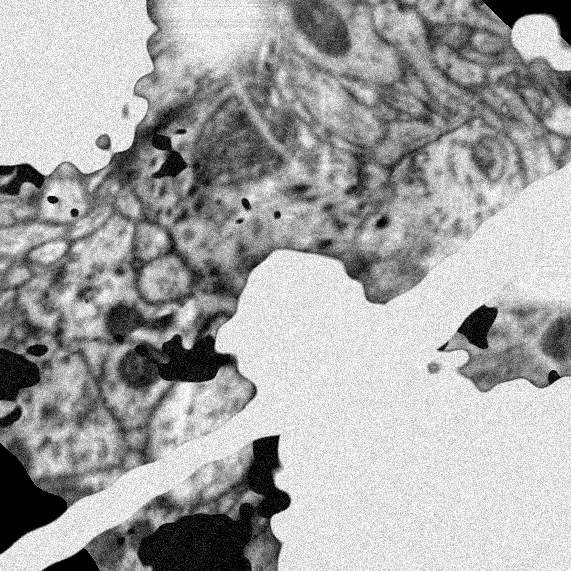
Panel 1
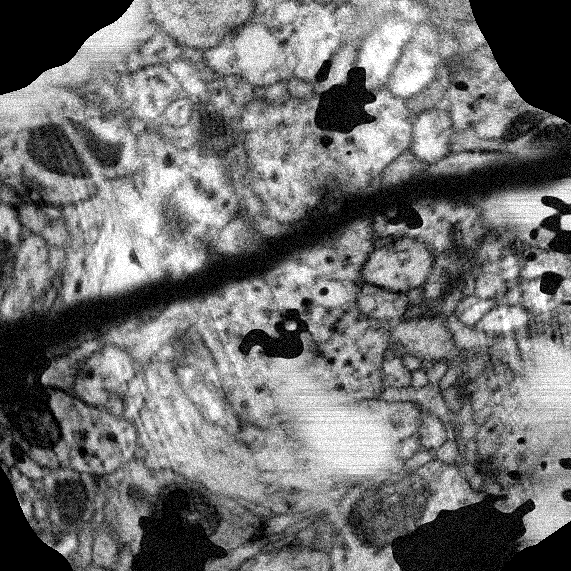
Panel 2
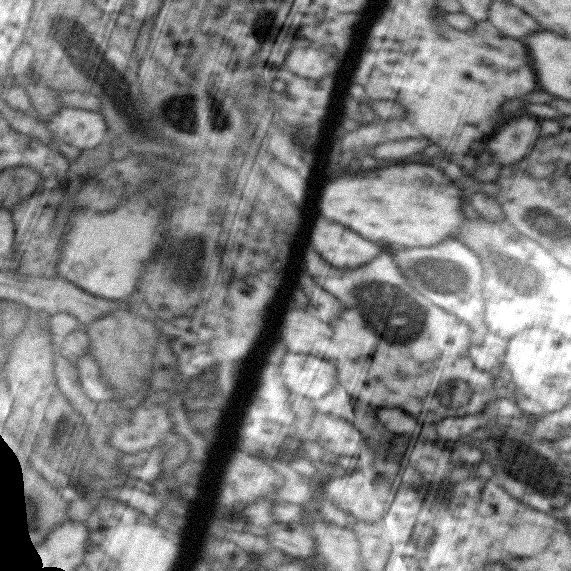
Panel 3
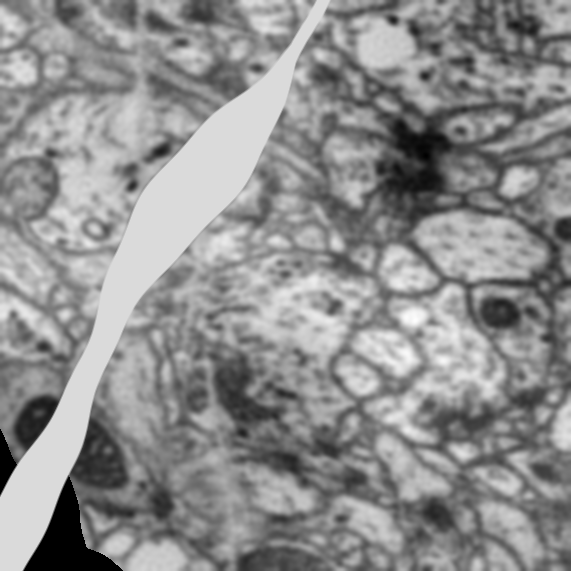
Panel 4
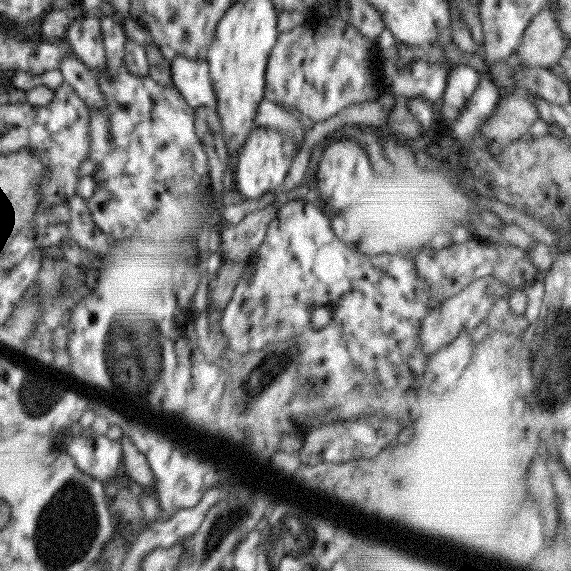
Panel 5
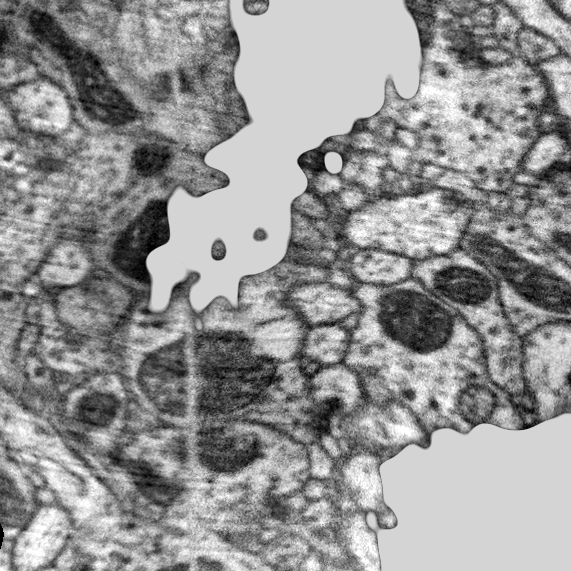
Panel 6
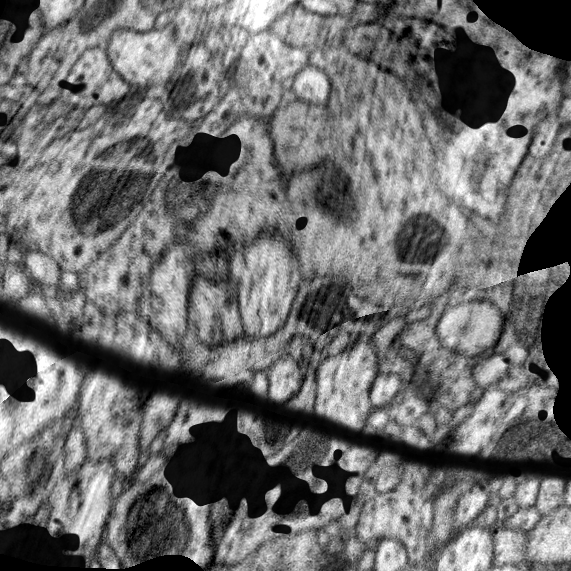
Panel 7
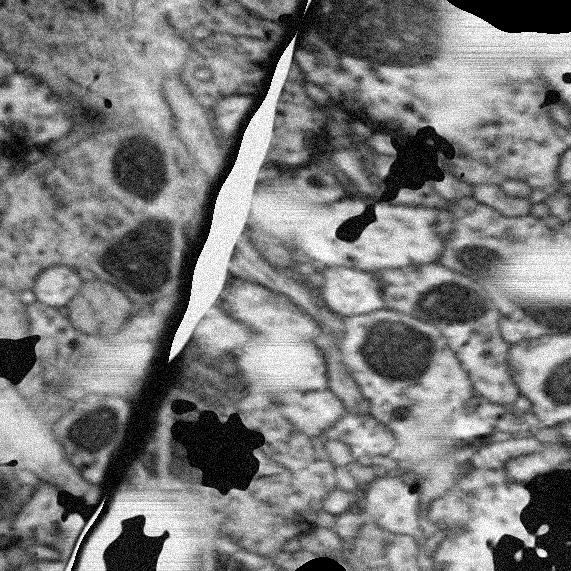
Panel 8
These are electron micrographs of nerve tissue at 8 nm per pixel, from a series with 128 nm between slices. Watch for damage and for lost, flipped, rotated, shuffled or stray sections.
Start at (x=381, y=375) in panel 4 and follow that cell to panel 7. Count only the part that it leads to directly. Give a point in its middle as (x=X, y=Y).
(x=215, y=316)

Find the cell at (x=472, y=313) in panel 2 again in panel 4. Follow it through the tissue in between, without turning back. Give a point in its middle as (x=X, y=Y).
(x=503, y=481)

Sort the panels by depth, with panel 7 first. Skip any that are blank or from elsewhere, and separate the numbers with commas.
7, 8, 6, 3, 1, 4, 2, 5

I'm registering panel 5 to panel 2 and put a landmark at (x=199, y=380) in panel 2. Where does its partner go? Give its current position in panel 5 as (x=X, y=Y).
(x=334, y=438)

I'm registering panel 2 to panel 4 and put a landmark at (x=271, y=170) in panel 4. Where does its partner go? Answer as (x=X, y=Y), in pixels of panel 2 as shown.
(x=195, y=233)

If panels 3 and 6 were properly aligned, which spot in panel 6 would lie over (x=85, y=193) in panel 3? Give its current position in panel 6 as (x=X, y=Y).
(x=60, y=180)

